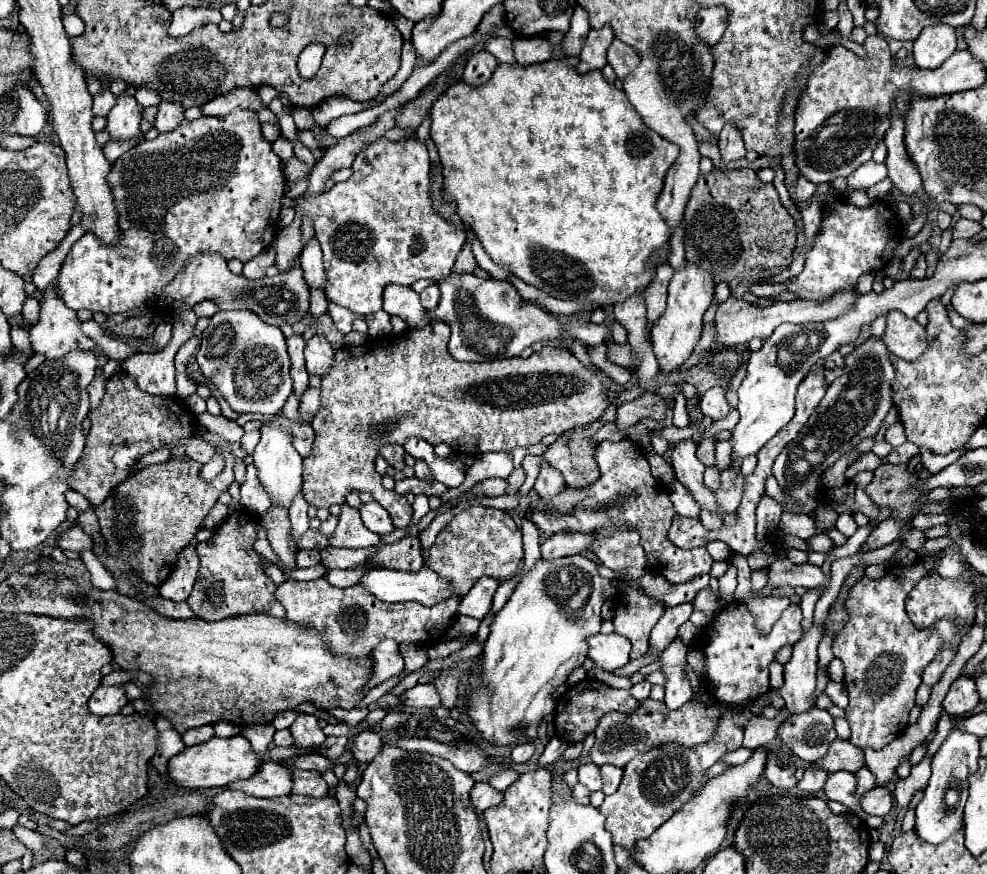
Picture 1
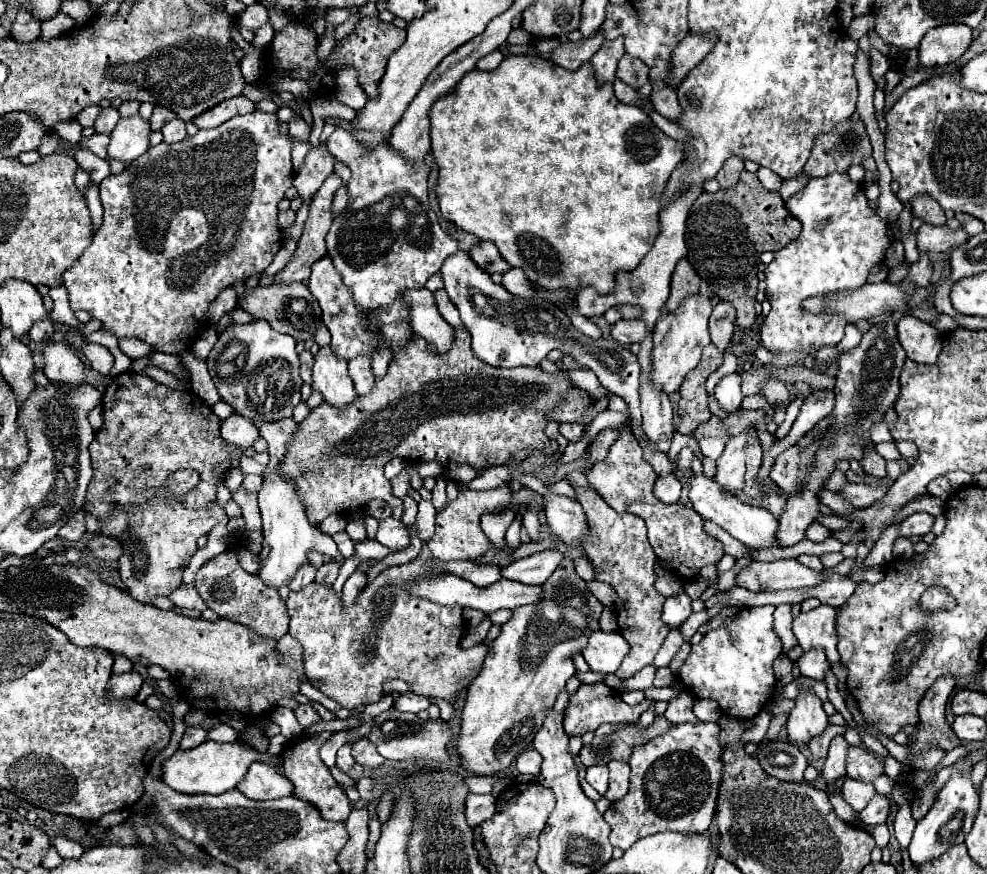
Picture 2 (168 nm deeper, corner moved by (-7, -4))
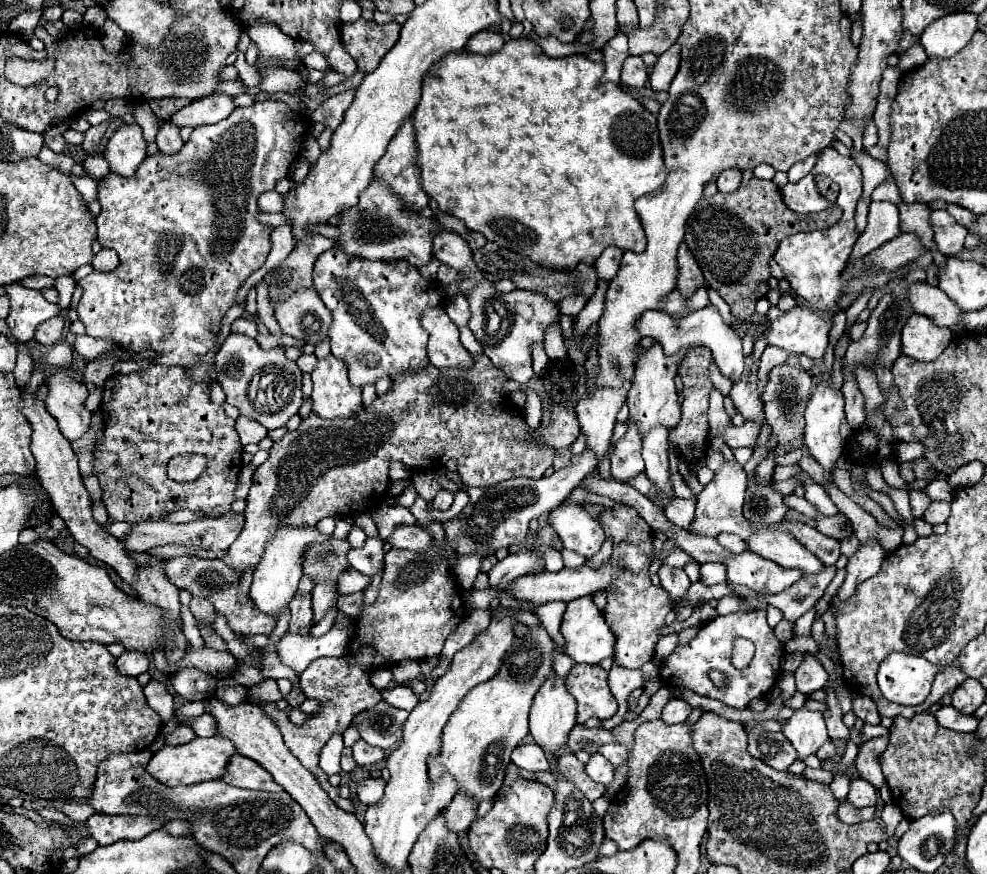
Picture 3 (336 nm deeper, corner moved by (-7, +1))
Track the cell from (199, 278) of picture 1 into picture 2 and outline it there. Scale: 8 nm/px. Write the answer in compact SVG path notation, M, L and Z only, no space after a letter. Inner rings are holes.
M293 283L293 285L269 285L269 287L255 287L253 291L245 291L243 299L239 301L239 307L243 307L245 311L249 311L255 319L265 319L275 331L279 333L287 333L291 335L293 339L297 341L307 341L307 339L313 339L319 323L321 323L321 311L319 311L319 303L315 303L315 297L311 295L311 291L307 289L305 283ZM295 299L301 299L305 301L305 309L301 313L295 313L291 303ZM311 313L313 317L313 323L305 323L303 321L303 315Z

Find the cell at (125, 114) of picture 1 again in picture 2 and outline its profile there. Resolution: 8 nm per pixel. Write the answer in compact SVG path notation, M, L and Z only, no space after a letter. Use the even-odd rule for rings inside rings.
M139 115L119 119L117 127L111 133L111 143L107 147L107 157L131 165L139 155L149 149L149 121Z

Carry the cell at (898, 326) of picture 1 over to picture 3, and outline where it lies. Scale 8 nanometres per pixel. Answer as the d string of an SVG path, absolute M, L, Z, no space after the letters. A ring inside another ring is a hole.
M911 314L901 332L901 352L915 360L935 360L951 338L951 328L939 328L927 316Z

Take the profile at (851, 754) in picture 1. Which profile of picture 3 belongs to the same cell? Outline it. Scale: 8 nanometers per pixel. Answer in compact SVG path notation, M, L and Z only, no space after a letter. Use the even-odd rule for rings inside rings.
M887 736L867 740L865 744L859 746L859 754L855 758L855 770L857 770L859 778L871 782L875 788L881 788L885 784L885 776L881 772L879 758L881 758L883 750L887 748L887 742L889 742Z

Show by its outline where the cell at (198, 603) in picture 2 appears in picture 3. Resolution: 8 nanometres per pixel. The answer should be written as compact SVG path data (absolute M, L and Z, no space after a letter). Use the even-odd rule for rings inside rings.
M193 598L189 608L199 622L205 622L207 626L211 626L211 618L215 616L215 608L211 606L211 602L207 602L205 598Z

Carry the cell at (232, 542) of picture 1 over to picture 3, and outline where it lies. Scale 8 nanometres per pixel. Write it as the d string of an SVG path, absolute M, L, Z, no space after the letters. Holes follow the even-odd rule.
M191 556L171 558L165 562L165 572L169 574L171 582L177 588L185 588L193 596L207 598L209 602L213 602L215 610L227 618L229 628L235 634L267 634L269 636L273 632L277 618L269 616L269 614L261 614L261 610L257 610L257 606L251 604L249 598L247 598L247 602L239 600L241 574L235 568L227 566L223 560L201 560L201 558L191 558Z

